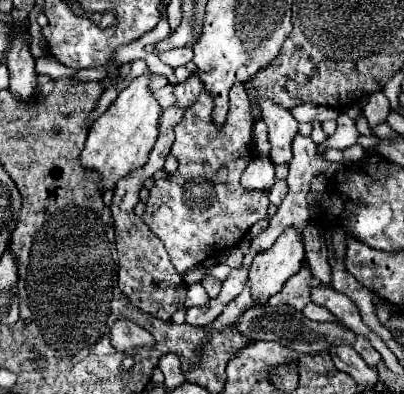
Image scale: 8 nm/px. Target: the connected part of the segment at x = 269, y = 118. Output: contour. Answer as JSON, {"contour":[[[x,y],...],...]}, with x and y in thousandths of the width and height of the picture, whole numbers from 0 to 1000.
{"contour":[[[616,201],[606,211],[606,231],[616,246],[631,246],[636,272],[646,277],[646,297],[666,322],[671,409],[676,414],[715,414],[720,409],[720,358],[735,343],[740,312],[725,302],[725,292],[705,272],[691,272],[671,251],[641,241],[626,216],[626,201]]]}

